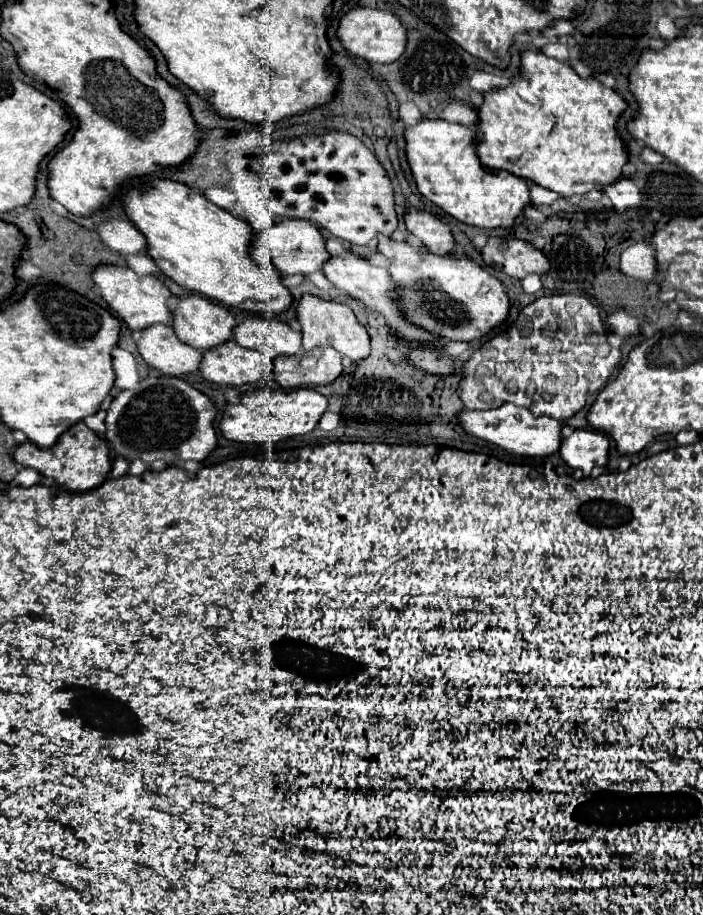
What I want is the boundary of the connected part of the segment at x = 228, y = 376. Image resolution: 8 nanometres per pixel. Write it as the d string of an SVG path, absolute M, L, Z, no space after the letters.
M228 340L228 344L220 344L212 352L202 352L200 372L208 382L220 386L254 384L262 378L260 352Z

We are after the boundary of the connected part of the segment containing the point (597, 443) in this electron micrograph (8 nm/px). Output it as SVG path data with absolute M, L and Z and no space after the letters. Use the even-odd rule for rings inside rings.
M576 428L570 436L562 438L558 456L574 470L582 470L584 476L590 474L594 466L604 466L608 462L608 438L602 432Z

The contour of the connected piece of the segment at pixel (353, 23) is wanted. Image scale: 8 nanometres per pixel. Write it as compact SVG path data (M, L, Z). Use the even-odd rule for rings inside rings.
M352 8L346 12L336 28L336 38L342 48L346 48L352 56L358 56L370 64L390 64L402 56L406 48L406 30L400 24L398 16L388 10L374 8Z

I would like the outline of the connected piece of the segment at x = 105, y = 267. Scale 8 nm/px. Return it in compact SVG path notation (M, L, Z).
M98 264L92 272L94 284L100 288L102 298L106 304L122 318L130 330L142 330L150 324L168 324L172 320L170 308L166 306L168 298L172 296L168 288L156 276L140 276L128 266L112 266L112 264Z

